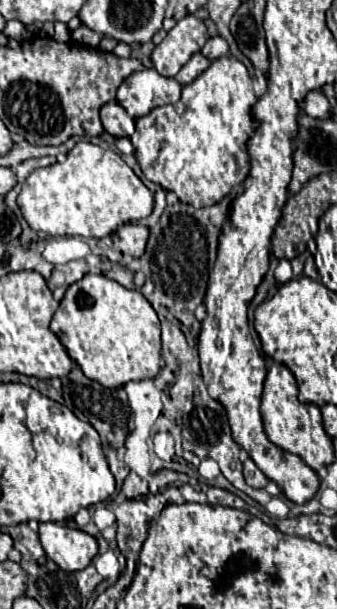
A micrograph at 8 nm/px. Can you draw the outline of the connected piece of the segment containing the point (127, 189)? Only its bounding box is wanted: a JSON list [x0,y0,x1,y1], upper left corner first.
[18,141,154,237]

